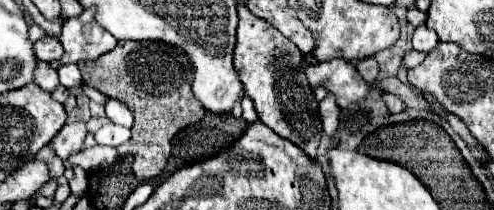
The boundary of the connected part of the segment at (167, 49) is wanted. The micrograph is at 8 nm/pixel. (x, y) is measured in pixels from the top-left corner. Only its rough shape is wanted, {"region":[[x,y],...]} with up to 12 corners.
{"region":[[120,40],[78,62],[88,86],[128,104],[138,180],[158,176],[176,132],[206,112],[178,46]]}

